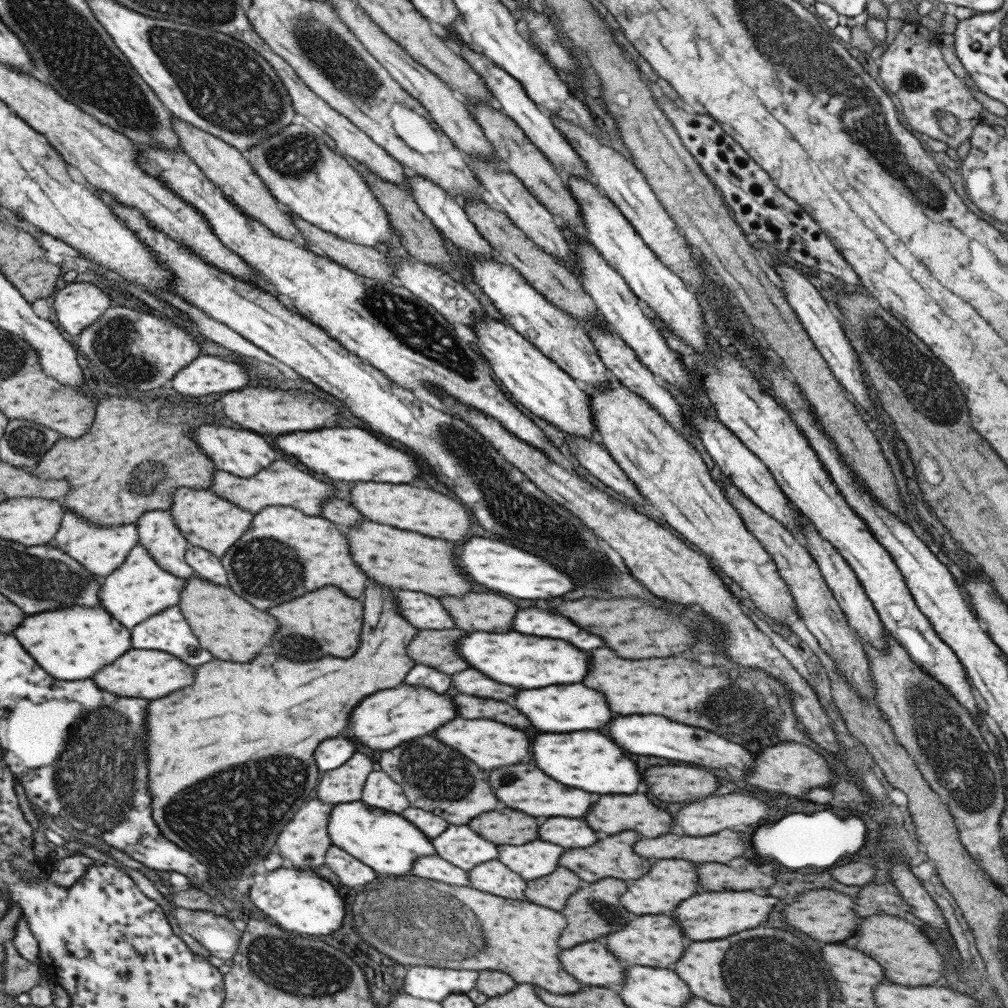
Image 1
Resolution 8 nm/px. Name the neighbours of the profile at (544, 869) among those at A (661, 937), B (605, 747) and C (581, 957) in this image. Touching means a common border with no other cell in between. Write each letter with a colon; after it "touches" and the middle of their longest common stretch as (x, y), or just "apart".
A: apart
B: apart
C: apart

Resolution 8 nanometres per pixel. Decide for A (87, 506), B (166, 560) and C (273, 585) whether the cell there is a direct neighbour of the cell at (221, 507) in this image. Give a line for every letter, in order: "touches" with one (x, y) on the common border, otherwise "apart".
A: touches (183, 486)
B: touches (177, 527)
C: touches (239, 536)

